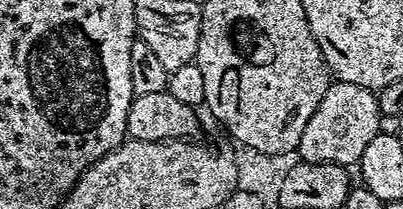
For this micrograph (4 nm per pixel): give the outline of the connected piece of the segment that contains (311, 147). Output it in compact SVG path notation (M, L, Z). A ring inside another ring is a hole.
M344 80L332 82L325 90L317 110L313 110L313 118L309 118L305 126L305 134L301 134L298 159L344 166L358 165L361 154L365 154L365 146L369 146L369 142L373 142L375 135L381 131L379 122L378 95L374 91Z

